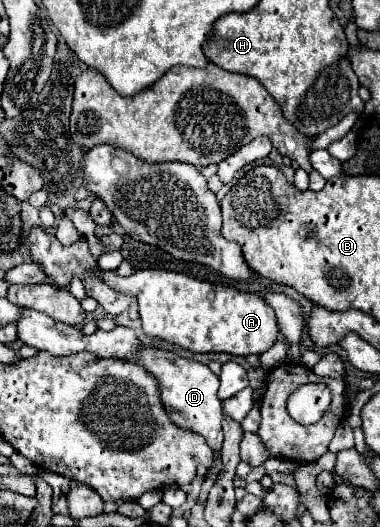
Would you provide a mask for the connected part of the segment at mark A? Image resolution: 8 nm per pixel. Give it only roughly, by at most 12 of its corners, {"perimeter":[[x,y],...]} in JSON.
{"perimeter":[[168,270],[94,272],[138,300],[148,336],[192,352],[262,354],[258,294]]}

